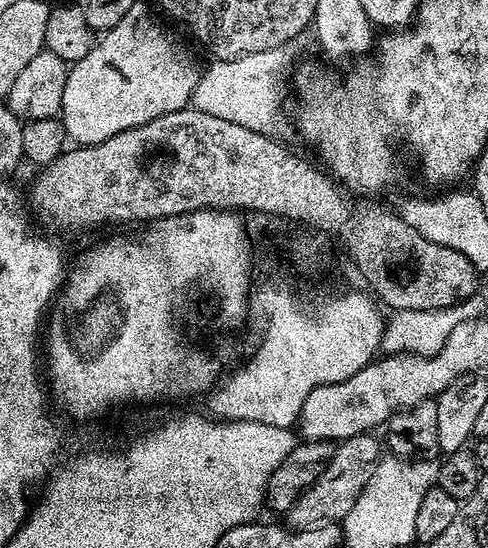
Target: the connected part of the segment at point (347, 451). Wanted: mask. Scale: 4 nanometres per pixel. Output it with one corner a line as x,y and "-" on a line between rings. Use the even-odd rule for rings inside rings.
370,432
356,434
355,437
342,440
334,448
333,459
328,463
327,469
300,495
292,509
285,513
285,519
288,521
286,524
292,530
305,530
330,522
339,523
345,519
381,457
379,443
374,437

